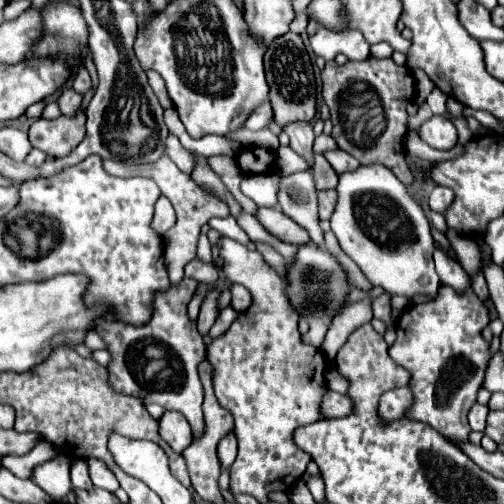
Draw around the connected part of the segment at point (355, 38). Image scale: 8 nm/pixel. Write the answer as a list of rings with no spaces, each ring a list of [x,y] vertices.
[[[321,28],[315,36],[311,36],[311,48],[315,56],[321,56],[325,62],[334,60],[339,52],[349,60],[365,60],[369,56],[369,44],[357,30],[331,32]]]

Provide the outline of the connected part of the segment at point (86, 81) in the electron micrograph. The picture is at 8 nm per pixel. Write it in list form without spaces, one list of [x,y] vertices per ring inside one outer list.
[[[81,66],[75,74],[75,80],[73,80],[73,90],[79,92],[79,94],[85,94],[87,90],[91,88],[91,78],[89,78],[89,72]]]

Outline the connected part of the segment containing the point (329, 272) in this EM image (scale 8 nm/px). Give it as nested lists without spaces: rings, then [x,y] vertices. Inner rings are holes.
[[[315,242],[297,246],[297,256],[287,268],[285,276],[285,296],[299,314],[315,314],[315,318],[321,318],[331,324],[333,318],[343,312],[351,288],[353,286],[347,280],[347,272],[335,256],[331,256]]]

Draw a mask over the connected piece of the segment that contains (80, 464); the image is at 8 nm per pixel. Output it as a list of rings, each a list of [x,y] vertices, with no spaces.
[[[75,460],[75,462],[71,464],[71,482],[73,482],[73,488],[93,490],[93,482],[91,482],[91,478],[89,478],[87,460]]]

